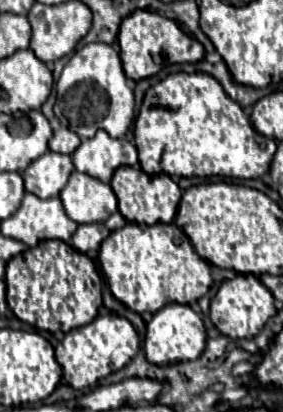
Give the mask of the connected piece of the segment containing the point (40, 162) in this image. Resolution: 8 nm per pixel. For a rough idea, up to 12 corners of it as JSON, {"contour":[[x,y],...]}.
{"contour":[[49,150],[23,170],[25,190],[59,196],[71,158]]}

